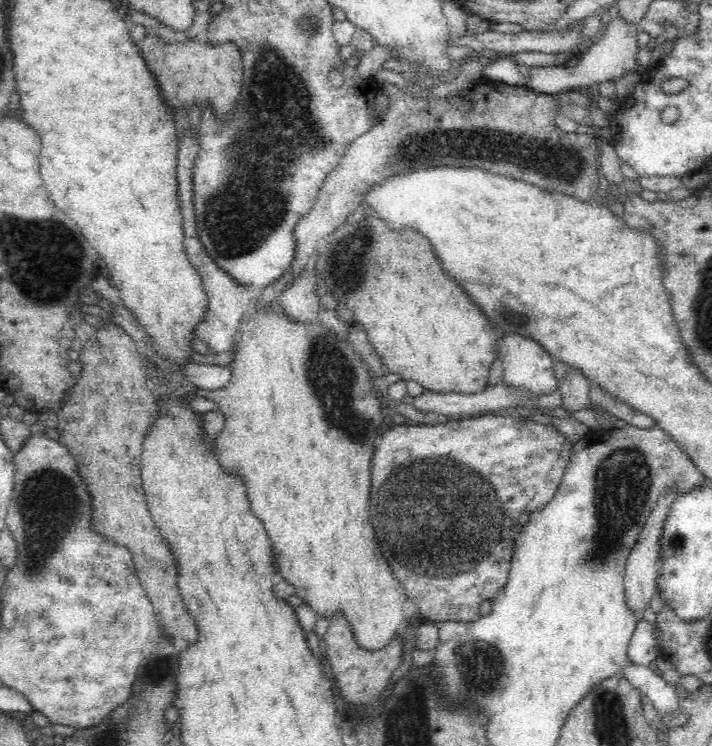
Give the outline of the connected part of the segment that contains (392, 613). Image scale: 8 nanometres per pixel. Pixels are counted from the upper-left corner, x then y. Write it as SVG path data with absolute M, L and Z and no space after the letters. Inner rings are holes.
M279 308L266 310L266 312L252 312L250 321L241 323L236 336L234 358L231 361L232 380L226 388L218 390L204 390L193 388L192 392L199 397L206 397L218 403L218 409L224 413L225 425L222 431L214 437L213 447L216 460L222 471L228 474L240 474L246 484L248 505L254 512L254 516L260 518L264 524L266 533L272 541L272 555L274 555L274 567L278 577L290 583L294 587L293 600L300 604L310 606L317 617L328 617L330 620L338 611L344 613L344 617L353 629L356 643L366 651L380 650L388 646L393 638L408 624L411 617L406 618L403 610L407 594L400 583L392 574L382 551L378 547L374 529L370 525L368 504L370 496L370 462L374 454L374 446L378 440L378 432L384 420L387 406L382 394L371 388L369 380L369 366L361 359L361 356L353 349L353 346L344 339L338 339L336 333L330 327L322 326L318 321L311 323L298 323L287 318Z

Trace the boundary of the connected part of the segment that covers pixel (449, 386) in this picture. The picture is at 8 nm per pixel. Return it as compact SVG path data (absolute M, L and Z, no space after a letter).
M362 216L361 219L355 220L352 224L344 224L337 227L328 236L328 243L326 246L318 250L318 261L314 272L317 272L319 279L318 285L328 288L334 298L339 303L345 305L352 311L354 315L353 322L358 323L364 329L368 341L372 344L372 348L376 351L376 355L380 357L382 365L387 368L389 374L398 376L402 382L415 381L421 385L424 390L432 390L435 393L462 393L462 394L476 394L488 388L490 365L494 358L498 356L498 338L494 334L494 326L486 316L481 312L481 309L470 302L470 298L462 292L462 288L448 276L444 276L438 258L434 256L434 250L430 246L430 242L418 234L416 230L406 230L406 232L392 232L386 228L386 224L380 218L372 218L372 216Z

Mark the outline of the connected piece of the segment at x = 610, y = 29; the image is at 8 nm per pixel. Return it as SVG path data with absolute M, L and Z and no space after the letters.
M622 17L605 22L601 34L584 48L578 64L572 67L548 65L526 68L524 69L527 77L526 85L536 92L556 95L559 92L578 87L615 81L628 73L633 73L637 71L639 65L637 64L637 52L640 48L637 38L639 31L636 25L626 23Z

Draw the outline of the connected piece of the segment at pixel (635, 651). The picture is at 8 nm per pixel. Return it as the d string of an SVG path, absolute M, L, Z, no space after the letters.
M644 619L638 621L627 648L626 662L648 666L658 656L654 642L656 642L656 638L650 623Z

